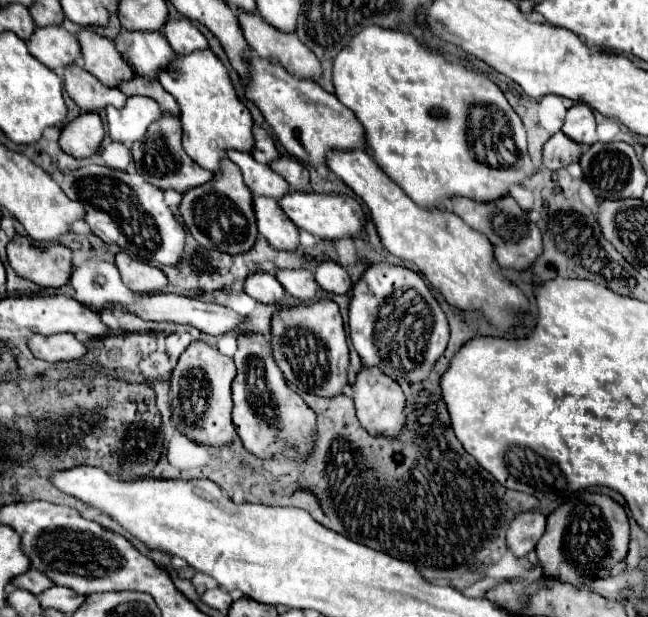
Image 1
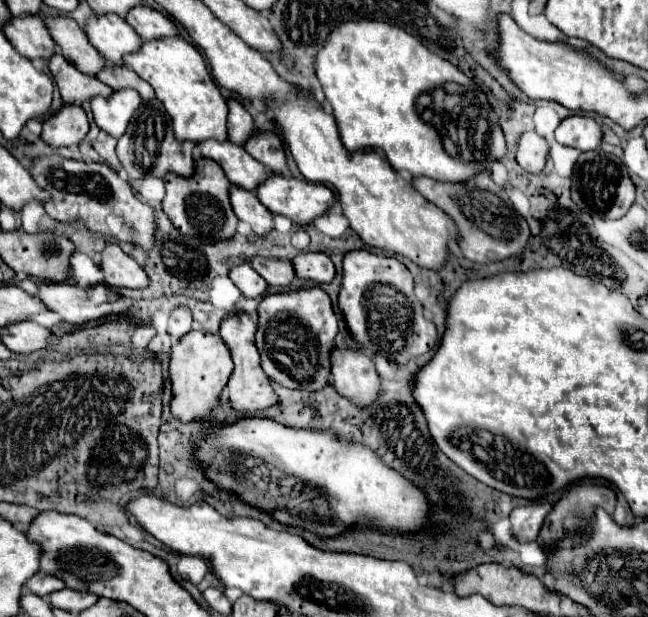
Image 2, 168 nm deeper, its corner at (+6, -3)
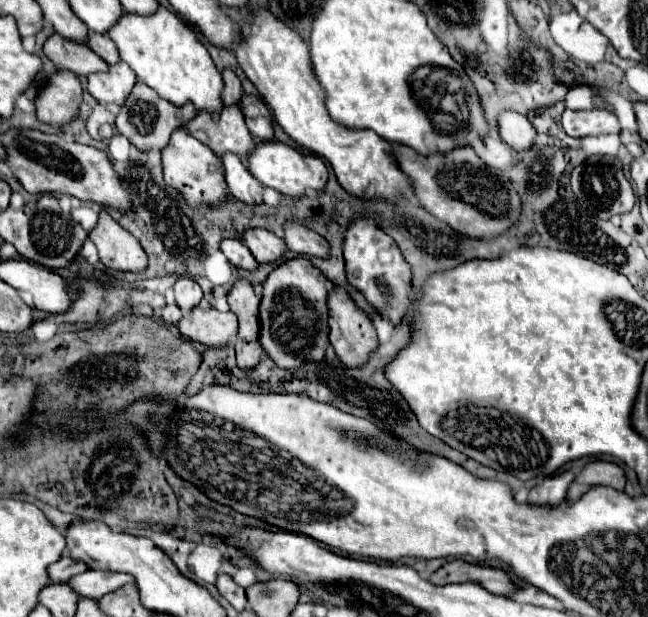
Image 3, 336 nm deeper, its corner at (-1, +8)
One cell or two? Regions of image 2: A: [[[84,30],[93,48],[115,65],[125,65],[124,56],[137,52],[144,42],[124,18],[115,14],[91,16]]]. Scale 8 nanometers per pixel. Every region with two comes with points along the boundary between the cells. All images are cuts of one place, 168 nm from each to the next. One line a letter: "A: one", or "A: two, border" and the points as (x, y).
A: one

